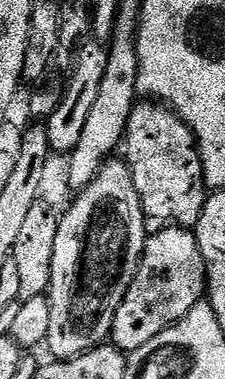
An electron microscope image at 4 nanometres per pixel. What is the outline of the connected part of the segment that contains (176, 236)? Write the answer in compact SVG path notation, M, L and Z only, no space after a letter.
M186 227L159 228L147 236L132 287L120 303L116 323L112 323L110 341L127 355L134 353L169 325L182 321L207 293L206 264L197 236Z

